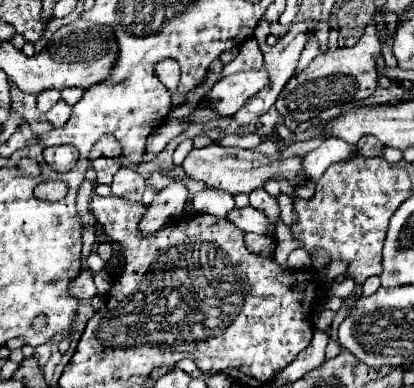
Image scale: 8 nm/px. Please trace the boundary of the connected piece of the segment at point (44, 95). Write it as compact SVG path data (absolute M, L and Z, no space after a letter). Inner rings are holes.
M46 89L38 95L38 111L46 113L56 101L60 99L60 91L58 89Z

